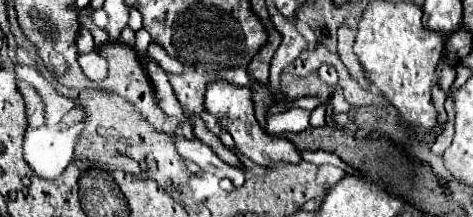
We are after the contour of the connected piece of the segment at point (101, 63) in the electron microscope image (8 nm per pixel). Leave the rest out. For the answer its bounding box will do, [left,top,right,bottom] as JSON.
[79,52,107,82]

